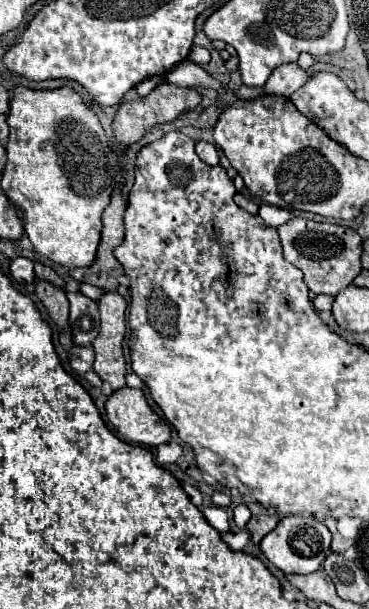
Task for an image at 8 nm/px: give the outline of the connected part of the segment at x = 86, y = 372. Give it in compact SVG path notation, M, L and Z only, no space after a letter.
M74 346L68 352L68 356L70 356L72 370L80 378L88 380L92 386L98 386L98 388L102 386L102 380L98 378L98 374L94 374L94 366L92 366L92 362L94 362L94 350L92 350L92 346Z

